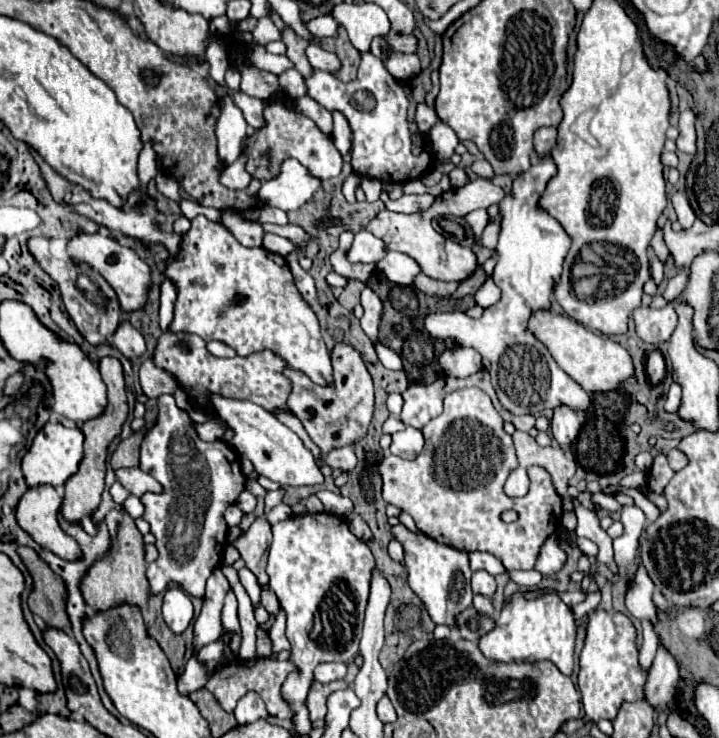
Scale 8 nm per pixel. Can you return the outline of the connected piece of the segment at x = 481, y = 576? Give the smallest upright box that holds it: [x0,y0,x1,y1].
[471,572,495,598]

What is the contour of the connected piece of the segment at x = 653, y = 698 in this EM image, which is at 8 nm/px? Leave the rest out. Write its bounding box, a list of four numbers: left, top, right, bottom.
[643,646,679,712]

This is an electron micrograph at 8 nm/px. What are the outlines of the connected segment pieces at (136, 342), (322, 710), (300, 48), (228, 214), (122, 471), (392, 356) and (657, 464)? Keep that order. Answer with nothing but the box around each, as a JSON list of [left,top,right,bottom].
[[111,320,145,358],[305,680,347,720],[269,8,311,76],[219,210,263,246],[115,468,161,496],[375,342,403,370],[647,454,675,494]]

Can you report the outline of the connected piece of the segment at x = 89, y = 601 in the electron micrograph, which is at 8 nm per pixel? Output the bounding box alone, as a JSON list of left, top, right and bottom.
[79,512,203,672]

